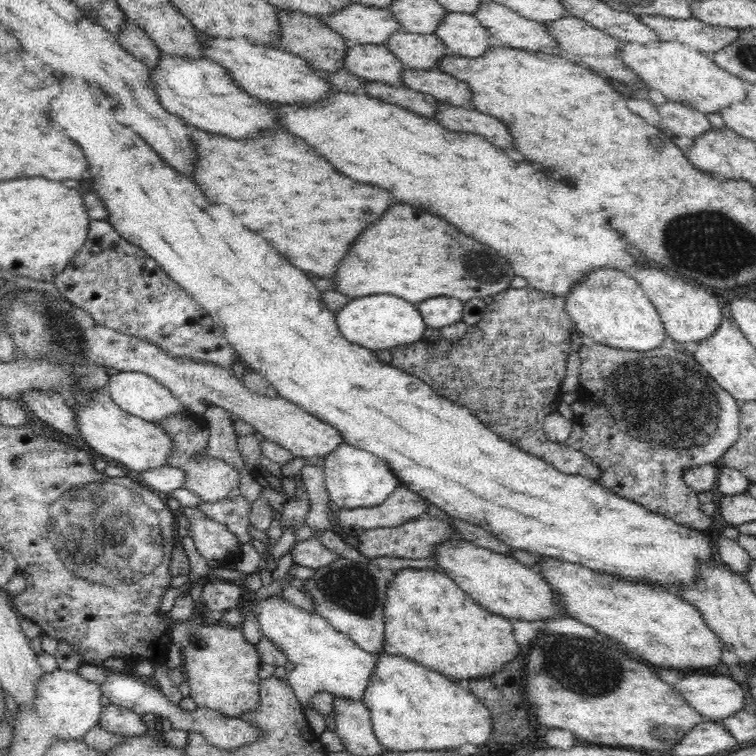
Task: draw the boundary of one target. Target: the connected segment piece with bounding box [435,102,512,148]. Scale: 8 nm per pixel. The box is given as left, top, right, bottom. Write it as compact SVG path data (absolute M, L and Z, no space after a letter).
M440 102L435 112L435 120L448 130L486 137L486 140L490 140L500 148L512 146L510 132L502 122L472 108L465 109Z

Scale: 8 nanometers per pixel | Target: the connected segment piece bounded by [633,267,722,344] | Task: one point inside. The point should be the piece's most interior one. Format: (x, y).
(689, 314)

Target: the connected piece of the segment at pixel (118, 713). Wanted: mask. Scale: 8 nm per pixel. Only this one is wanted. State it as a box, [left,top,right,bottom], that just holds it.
[97,704,148,737]

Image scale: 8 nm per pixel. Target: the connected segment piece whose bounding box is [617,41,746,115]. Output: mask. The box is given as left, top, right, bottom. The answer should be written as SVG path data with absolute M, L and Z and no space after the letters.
M620 41L617 57L627 70L638 75L647 85L647 90L658 90L668 101L682 103L706 115L718 113L720 109L746 98L746 81L718 68L709 54L686 47L678 41L646 44Z

